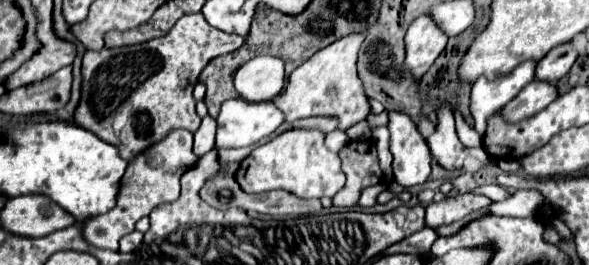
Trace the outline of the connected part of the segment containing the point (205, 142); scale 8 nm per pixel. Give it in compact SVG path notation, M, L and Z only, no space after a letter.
M206 115L202 119L200 129L194 133L194 153L202 157L210 149L214 149L214 135L216 135L216 121L210 115Z

